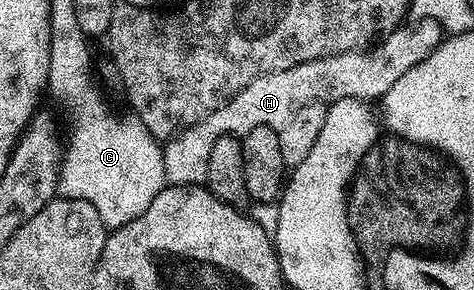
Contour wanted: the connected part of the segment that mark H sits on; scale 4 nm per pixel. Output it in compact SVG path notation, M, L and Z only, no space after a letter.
M415 18L410 22L404 22L387 33L370 50L301 62L284 72L265 74L249 82L249 86L242 88L226 104L182 129L162 145L167 184L202 185L207 179L209 150L213 150L213 142L217 142L217 138L222 136L230 134L242 137L243 133L257 126L269 126L278 130L306 104L334 102L345 98L378 101L387 93L389 86L393 86L393 82L397 82L401 74L405 74L405 70L413 70L413 66L417 66L417 62L421 62L444 39L442 26L433 18Z

